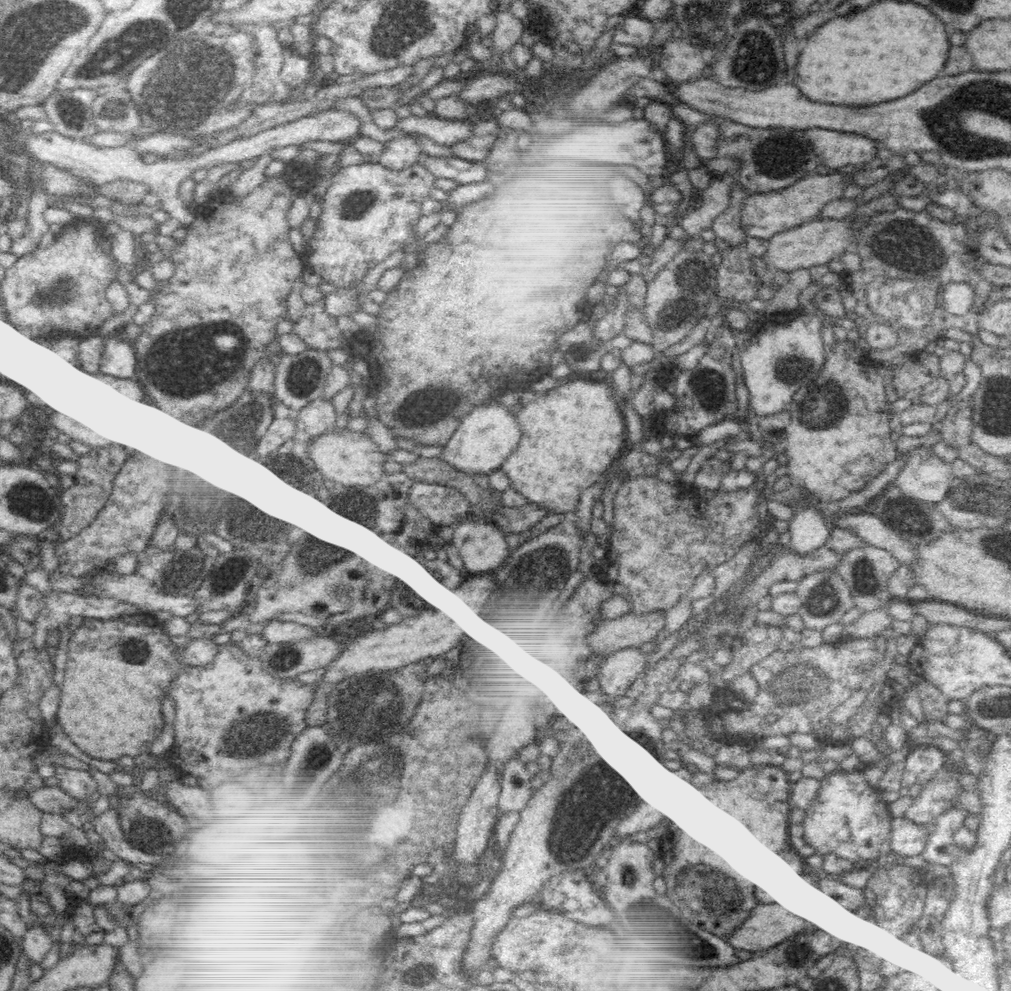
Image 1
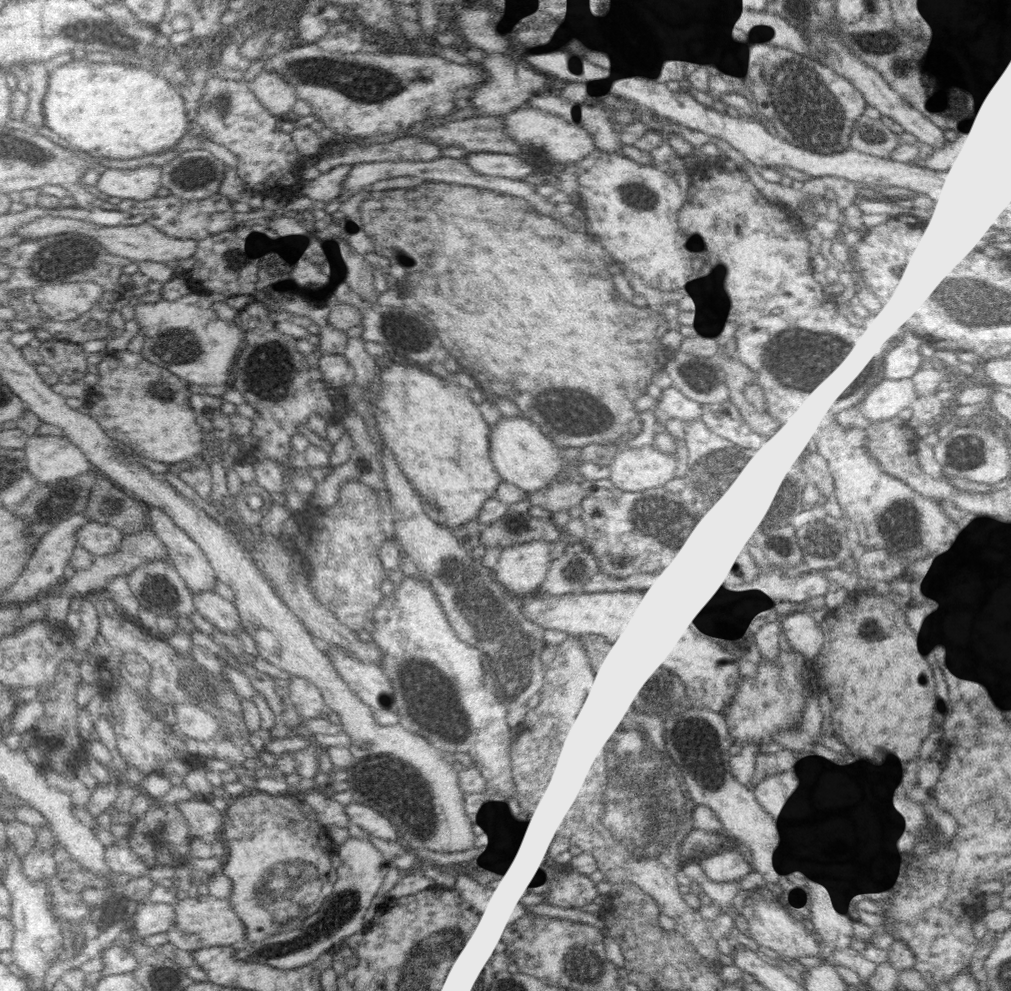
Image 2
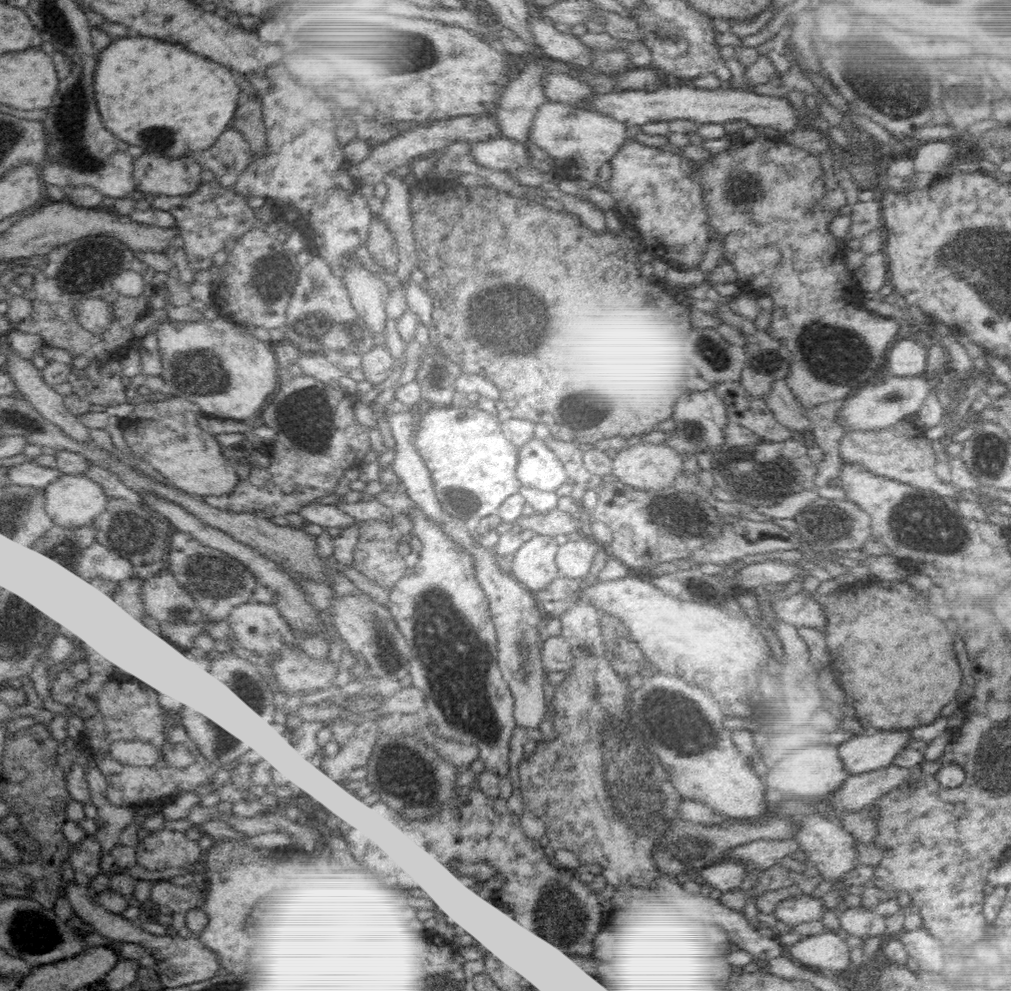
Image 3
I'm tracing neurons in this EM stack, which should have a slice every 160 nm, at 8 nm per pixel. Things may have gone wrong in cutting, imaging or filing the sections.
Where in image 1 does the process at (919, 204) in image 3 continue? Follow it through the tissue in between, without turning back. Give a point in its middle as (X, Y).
(61, 290)

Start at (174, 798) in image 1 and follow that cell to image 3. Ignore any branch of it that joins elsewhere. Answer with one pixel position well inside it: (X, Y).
(866, 752)

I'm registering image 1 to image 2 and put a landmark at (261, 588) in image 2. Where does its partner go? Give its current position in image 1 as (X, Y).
(736, 582)

